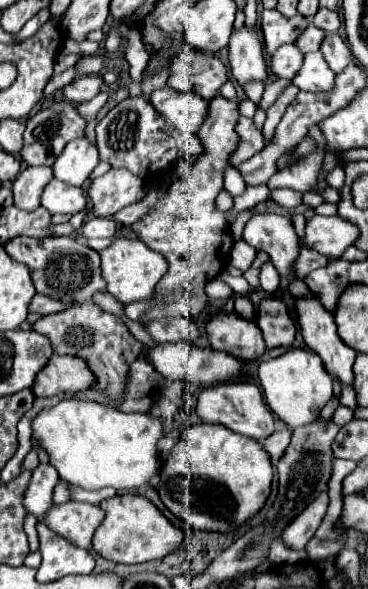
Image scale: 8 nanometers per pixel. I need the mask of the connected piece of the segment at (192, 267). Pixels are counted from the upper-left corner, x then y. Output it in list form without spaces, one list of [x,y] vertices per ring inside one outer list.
[[[221,95],[209,101],[207,107],[207,119],[203,121],[199,129],[199,139],[205,147],[205,153],[193,163],[187,177],[179,177],[171,183],[165,197],[157,203],[153,213],[143,217],[139,223],[133,225],[133,231],[139,235],[139,239],[151,247],[153,251],[161,251],[161,255],[167,259],[169,269],[163,275],[161,283],[157,283],[157,293],[161,291],[183,291],[185,283],[191,283],[195,287],[197,303],[189,303],[187,297],[179,297],[175,303],[169,305],[157,305],[141,319],[153,321],[161,317],[183,317],[191,313],[193,317],[201,315],[205,311],[205,285],[215,279],[229,263],[229,251],[233,247],[233,239],[229,233],[229,223],[225,219],[225,213],[215,209],[215,197],[223,189],[223,169],[229,165],[229,157],[233,155],[239,137],[235,133],[235,121],[239,117],[237,101],[229,101]]]

